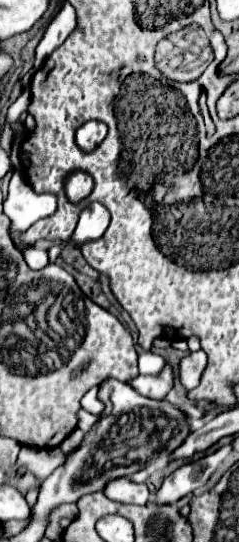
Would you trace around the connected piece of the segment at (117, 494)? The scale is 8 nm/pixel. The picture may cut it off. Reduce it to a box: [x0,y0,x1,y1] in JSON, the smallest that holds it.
[103,477,149,505]

